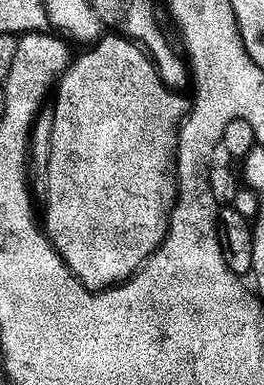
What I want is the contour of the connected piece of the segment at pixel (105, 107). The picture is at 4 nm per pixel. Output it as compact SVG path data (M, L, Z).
M102 36L92 43L81 55L70 61L61 78L55 84L51 101L57 109L57 122L53 122L53 162L49 162L49 218L43 229L53 249L67 264L70 274L77 277L87 290L94 292L108 290L137 273L145 265L159 244L165 241L173 204L179 193L179 127L187 113L187 102L180 98L176 89L165 85L159 72L153 67L153 60L138 43L124 36Z

